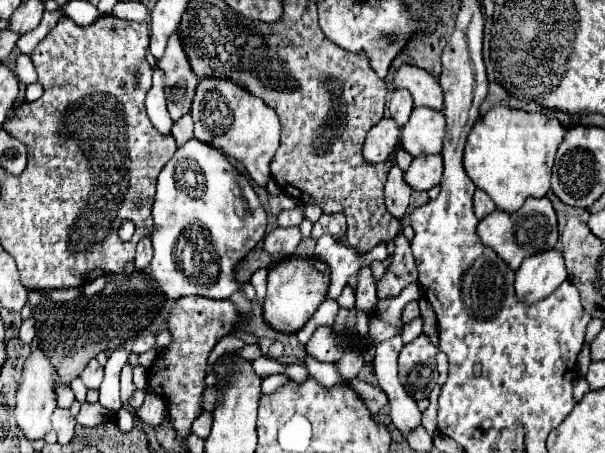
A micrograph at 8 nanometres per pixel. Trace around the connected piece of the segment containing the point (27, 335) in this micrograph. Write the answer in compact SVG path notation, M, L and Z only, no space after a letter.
M30 317L30 319L26 319L26 321L22 323L22 327L20 327L20 341L22 341L24 345L30 345L32 339L34 339L34 323L32 323L32 317Z

